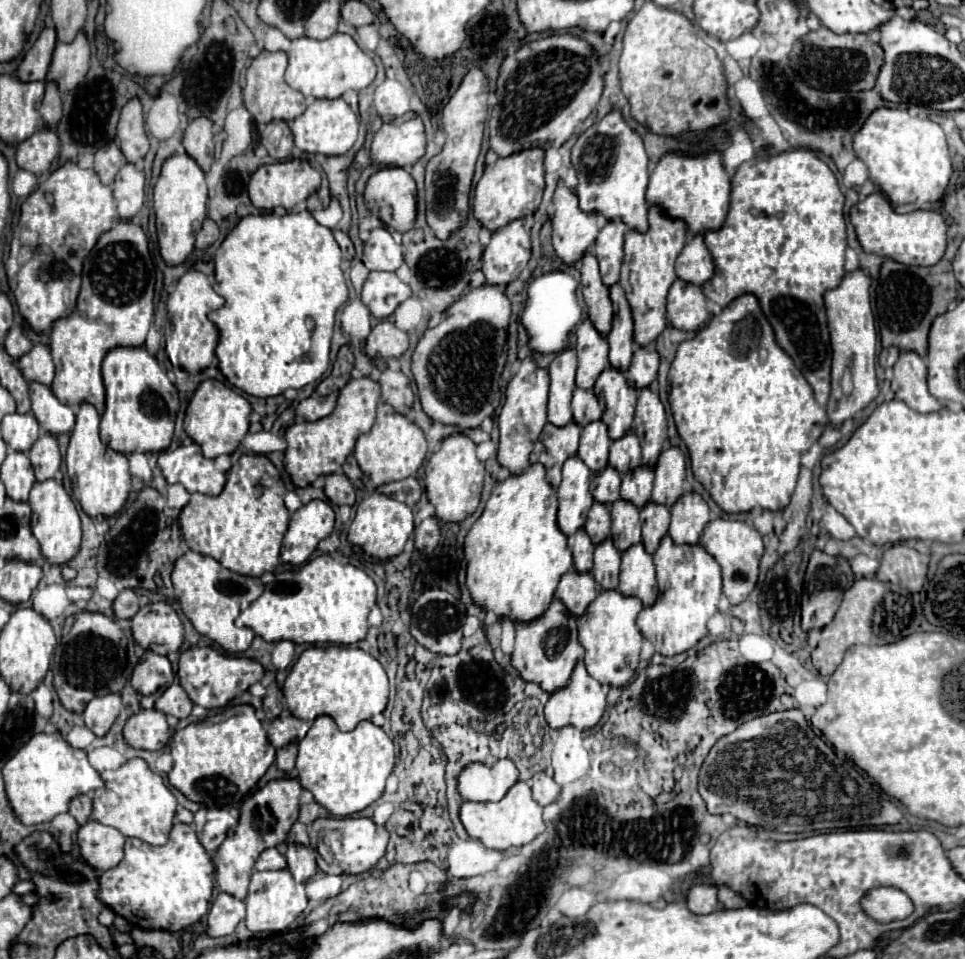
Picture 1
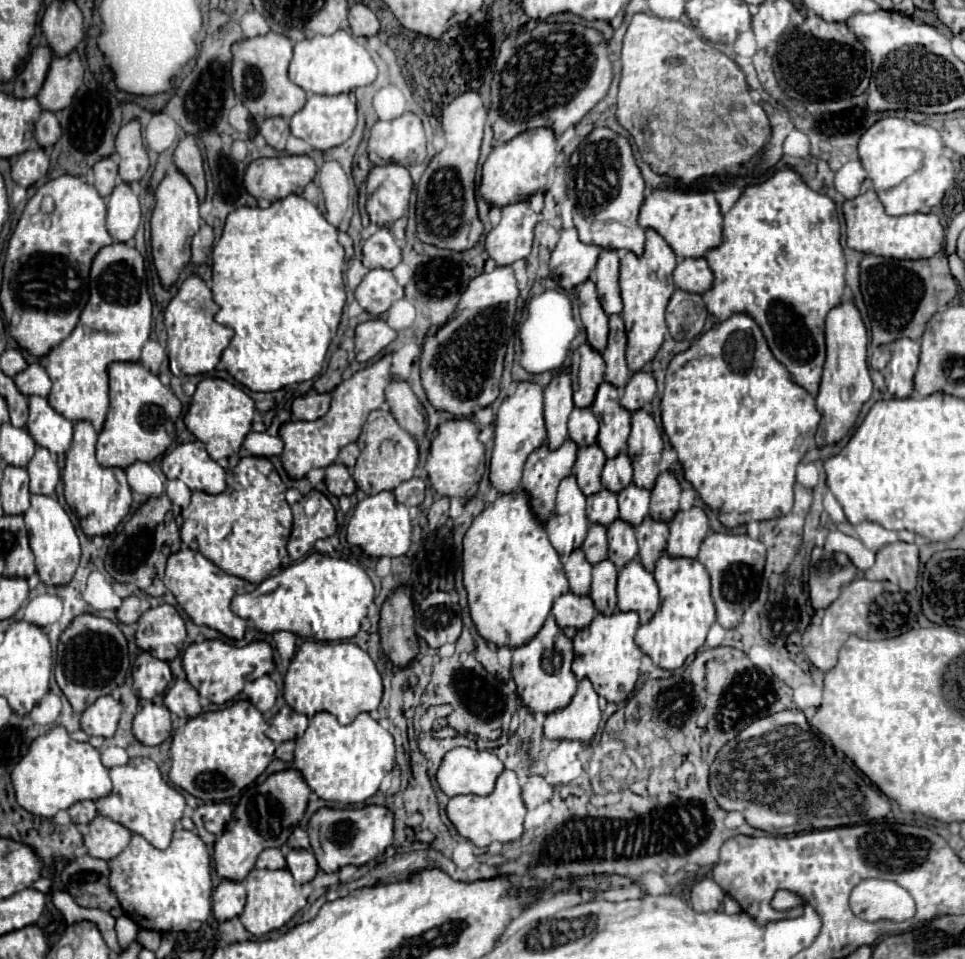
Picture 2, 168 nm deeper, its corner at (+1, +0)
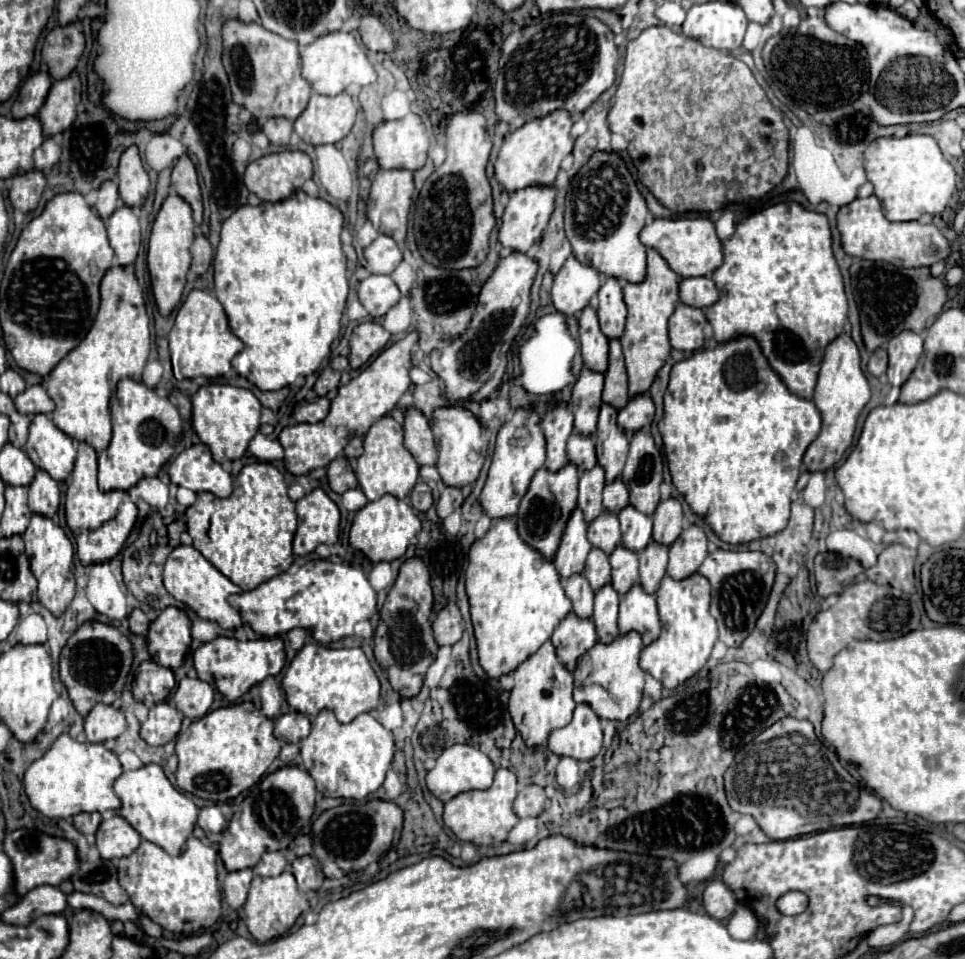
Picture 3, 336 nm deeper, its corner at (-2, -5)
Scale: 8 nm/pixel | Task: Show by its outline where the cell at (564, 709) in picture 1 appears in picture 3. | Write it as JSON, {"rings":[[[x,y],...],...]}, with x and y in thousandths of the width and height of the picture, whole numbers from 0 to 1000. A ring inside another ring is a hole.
{"rings":[[[599,733],[595,750],[570,764],[568,781],[580,789],[595,789],[603,794],[616,791],[624,781],[624,756],[622,748],[609,733]]]}

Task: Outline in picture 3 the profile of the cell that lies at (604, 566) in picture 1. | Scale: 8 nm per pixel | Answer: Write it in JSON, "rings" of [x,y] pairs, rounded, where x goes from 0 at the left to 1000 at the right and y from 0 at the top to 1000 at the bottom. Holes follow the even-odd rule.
{"rings":[[[634,608],[624,610],[618,616],[616,627],[616,641],[613,648],[618,652],[622,666],[634,666],[634,662],[640,662],[640,618],[634,612]]]}

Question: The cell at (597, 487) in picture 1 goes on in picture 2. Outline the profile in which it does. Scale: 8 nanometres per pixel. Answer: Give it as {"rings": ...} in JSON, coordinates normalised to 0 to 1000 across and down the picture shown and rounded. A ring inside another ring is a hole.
{"rings":[[[625,509],[621,515],[608,519],[608,542],[610,542],[610,546],[623,544],[623,548],[629,551],[631,544],[635,544],[635,540],[641,540],[637,513]]]}

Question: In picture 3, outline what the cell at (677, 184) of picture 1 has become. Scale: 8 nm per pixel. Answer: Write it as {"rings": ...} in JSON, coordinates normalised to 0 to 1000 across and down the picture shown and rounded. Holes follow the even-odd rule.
{"rings":[[[734,226],[678,228],[665,239],[663,251],[669,258],[680,258],[705,289],[736,287],[748,274],[748,251],[742,245],[742,235]]]}

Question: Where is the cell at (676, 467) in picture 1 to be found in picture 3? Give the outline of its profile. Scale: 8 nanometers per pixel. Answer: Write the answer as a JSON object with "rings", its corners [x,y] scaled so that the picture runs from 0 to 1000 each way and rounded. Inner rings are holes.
{"rings":[[[692,518],[690,522],[684,522],[678,537],[678,556],[676,562],[684,562],[684,566],[694,568],[707,554],[707,527],[701,518]]]}

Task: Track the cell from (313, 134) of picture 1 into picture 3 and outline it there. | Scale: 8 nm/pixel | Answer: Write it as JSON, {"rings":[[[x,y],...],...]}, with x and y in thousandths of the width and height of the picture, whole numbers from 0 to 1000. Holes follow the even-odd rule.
{"rings":[[[352,97],[348,101],[323,99],[315,118],[305,126],[305,137],[321,151],[346,151],[363,139],[363,135],[369,126],[369,118],[371,118],[371,114],[361,97]]]}

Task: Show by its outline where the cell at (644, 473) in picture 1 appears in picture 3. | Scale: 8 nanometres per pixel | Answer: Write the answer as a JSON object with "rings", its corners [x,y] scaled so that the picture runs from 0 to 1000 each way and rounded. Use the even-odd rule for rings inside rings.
{"rings":[[[651,527],[640,535],[642,552],[645,552],[645,566],[651,566],[655,575],[663,575],[676,562],[676,541],[663,535],[659,529]]]}

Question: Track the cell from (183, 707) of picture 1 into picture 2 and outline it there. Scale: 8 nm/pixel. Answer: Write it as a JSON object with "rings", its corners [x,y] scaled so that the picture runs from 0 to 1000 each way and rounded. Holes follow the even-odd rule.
{"rings":[[[181,709],[169,732],[185,749],[200,749],[208,745],[208,726],[194,709]]]}

